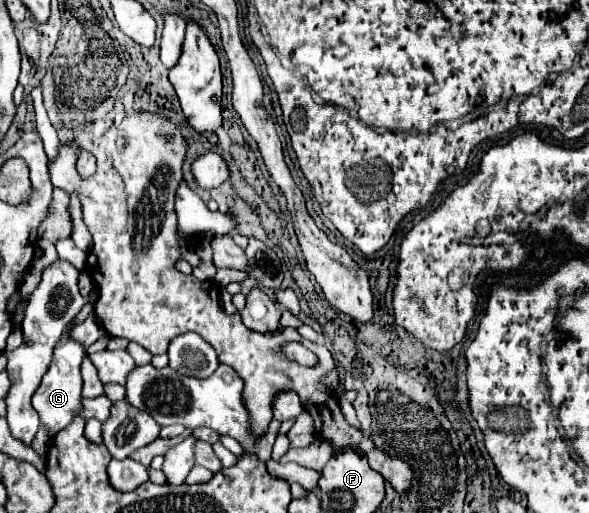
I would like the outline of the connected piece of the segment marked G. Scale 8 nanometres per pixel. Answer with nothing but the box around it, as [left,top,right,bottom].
[33,338,85,436]

